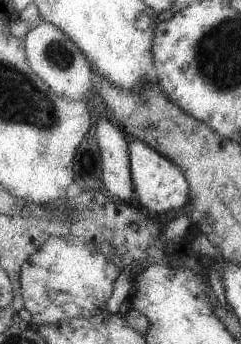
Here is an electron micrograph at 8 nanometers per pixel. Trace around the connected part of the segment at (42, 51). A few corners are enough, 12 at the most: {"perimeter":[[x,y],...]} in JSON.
{"perimeter":[[54,24],[25,35],[29,66],[54,95],[84,101],[94,71]]}

